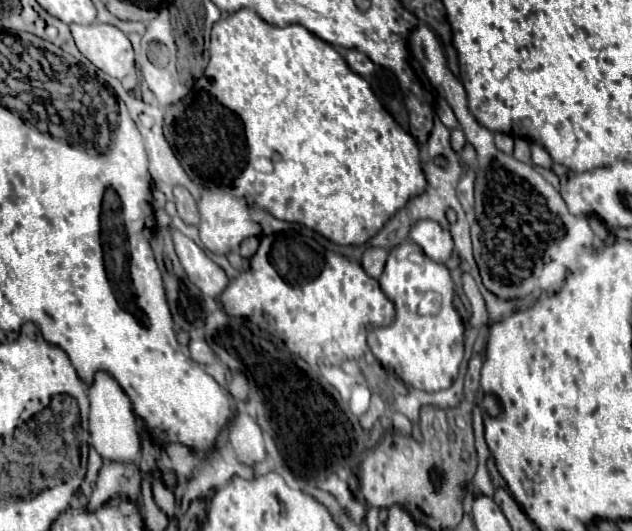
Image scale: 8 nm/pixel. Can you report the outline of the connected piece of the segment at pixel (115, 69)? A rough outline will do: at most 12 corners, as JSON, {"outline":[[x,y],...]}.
{"outline":[[71,25],[77,49],[103,73],[135,69],[133,47],[113,25]]}

